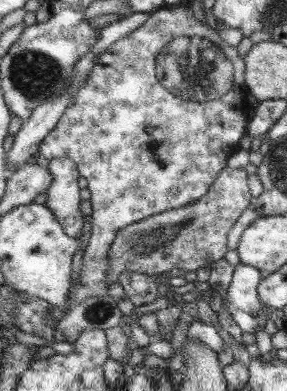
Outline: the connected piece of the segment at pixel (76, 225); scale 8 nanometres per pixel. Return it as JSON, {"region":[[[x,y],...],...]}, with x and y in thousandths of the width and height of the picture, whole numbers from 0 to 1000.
{"region":[[[223,399],[174,412],[167,432],[181,445],[181,471],[153,491],[164,496],[153,522],[192,545],[237,606],[275,609],[303,558],[279,532],[272,455],[282,448],[265,414]]]}

